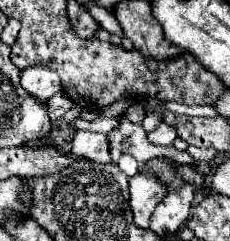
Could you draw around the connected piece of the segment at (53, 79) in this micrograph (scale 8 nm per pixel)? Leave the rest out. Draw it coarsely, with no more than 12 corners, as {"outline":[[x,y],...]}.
{"outline":[[46,66],[24,68],[20,84],[46,102],[62,92],[58,74]]}

